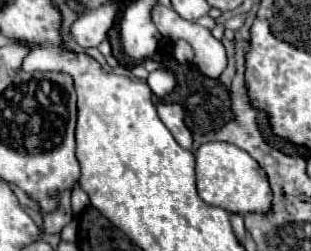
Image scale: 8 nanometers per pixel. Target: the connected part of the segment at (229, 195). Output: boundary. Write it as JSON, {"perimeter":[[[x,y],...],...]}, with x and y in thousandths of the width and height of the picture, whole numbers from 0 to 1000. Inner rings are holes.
{"perimeter":[[[662,566],[630,598],[630,709],[637,773],[675,821],[707,821],[746,853],[868,837],[875,757],[849,677],[797,606],[740,566]]]}

